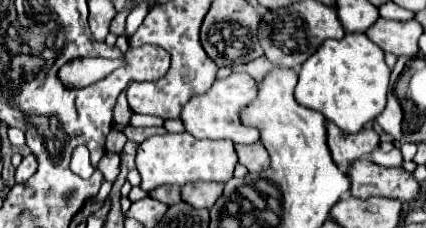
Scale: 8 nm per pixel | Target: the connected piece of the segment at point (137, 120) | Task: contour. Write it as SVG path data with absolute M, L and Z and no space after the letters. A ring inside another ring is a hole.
M133 114L129 124L133 126L163 126L163 120L157 116L145 116L145 114Z

